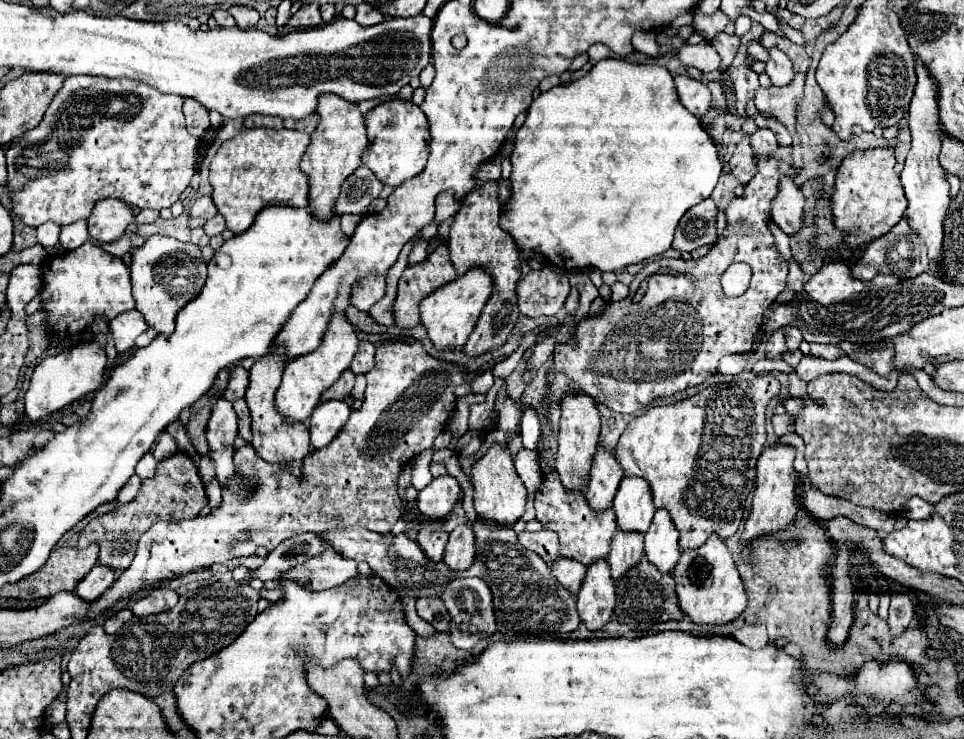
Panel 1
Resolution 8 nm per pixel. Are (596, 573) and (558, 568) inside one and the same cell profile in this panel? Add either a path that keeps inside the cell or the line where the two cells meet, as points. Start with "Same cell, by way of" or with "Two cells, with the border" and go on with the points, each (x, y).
Two cells, with the border (576, 595), (578, 594), (581, 582), (583, 581), (584, 573), (587, 571), (586, 565)

